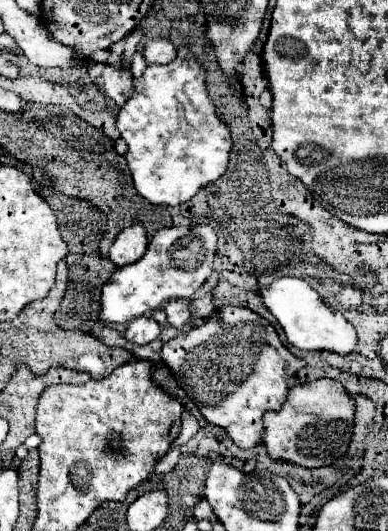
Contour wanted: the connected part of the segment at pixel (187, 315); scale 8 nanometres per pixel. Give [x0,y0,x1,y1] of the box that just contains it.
[164,300,191,329]

